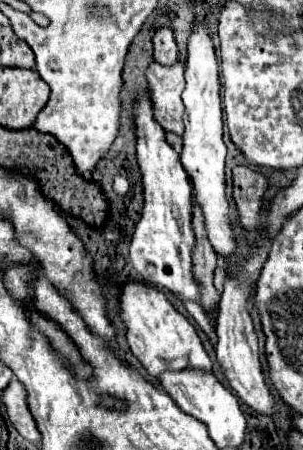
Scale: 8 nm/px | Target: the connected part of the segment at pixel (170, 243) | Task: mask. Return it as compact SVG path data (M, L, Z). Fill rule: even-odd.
M149 96L137 104L135 112L137 124L137 162L143 174L145 206L143 216L133 234L129 252L135 272L143 282L159 286L171 292L179 300L201 300L201 284L195 280L193 272L193 200L191 200L191 180L183 166L179 164L179 154L165 142L165 130L153 120Z

